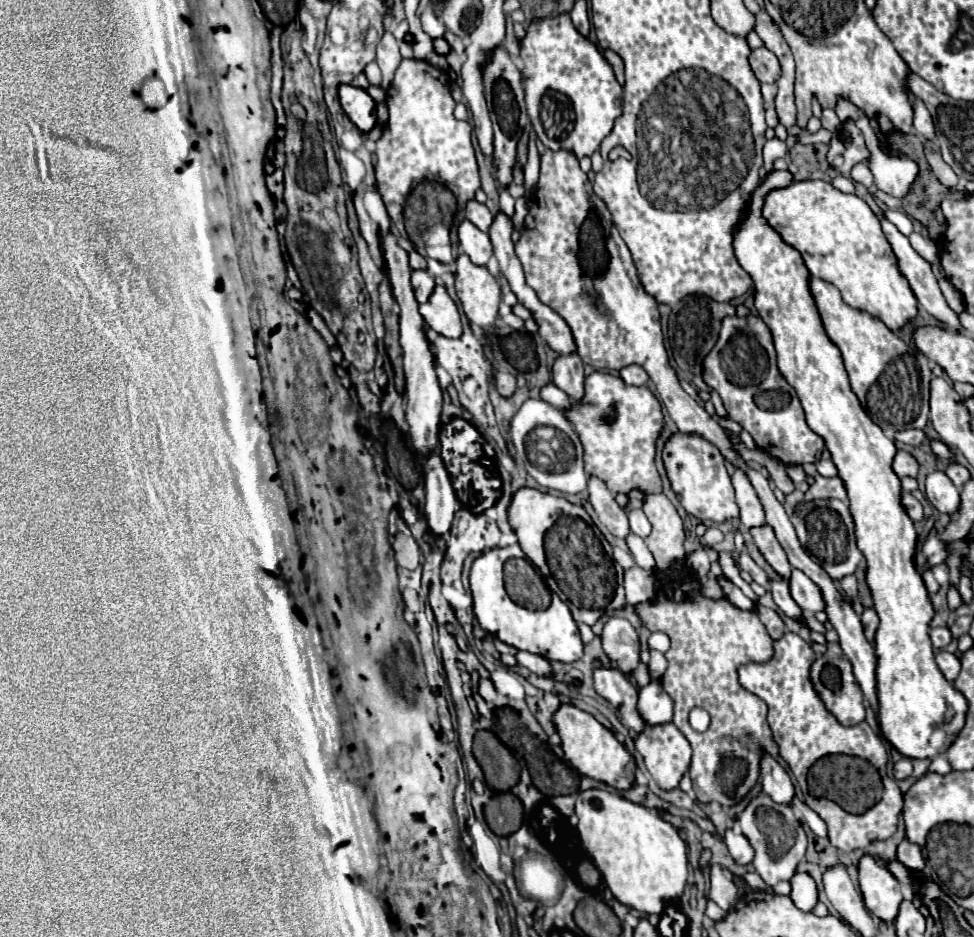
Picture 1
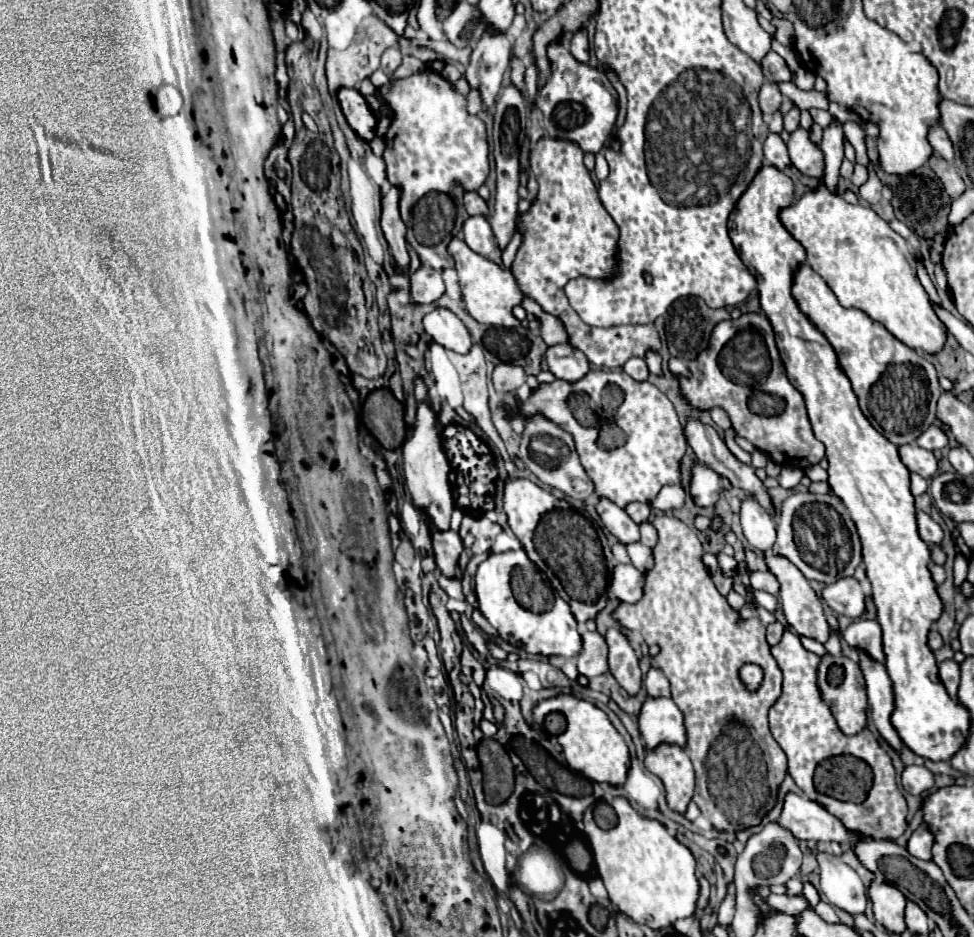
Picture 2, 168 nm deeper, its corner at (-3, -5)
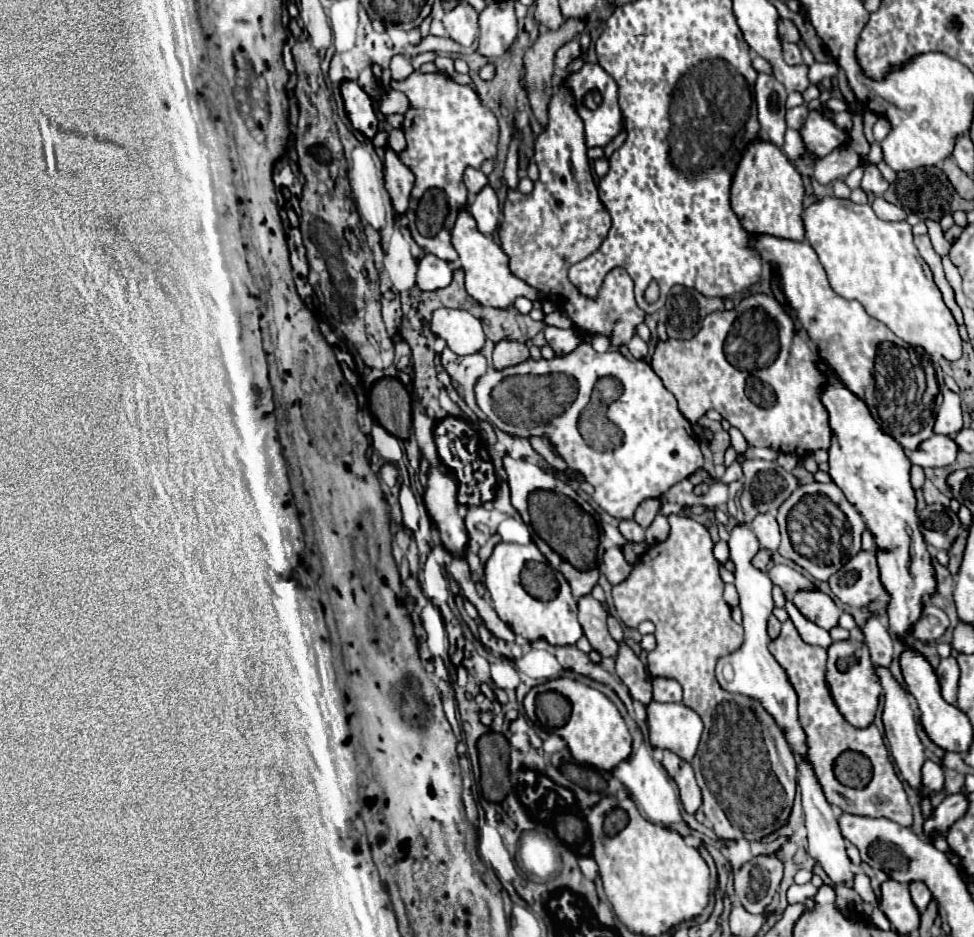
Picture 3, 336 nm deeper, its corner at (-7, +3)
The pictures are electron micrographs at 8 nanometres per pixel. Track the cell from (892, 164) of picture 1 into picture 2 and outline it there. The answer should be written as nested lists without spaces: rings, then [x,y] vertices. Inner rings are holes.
[[[845,122],[843,124],[843,132],[857,152],[855,162],[863,164],[863,166],[869,166],[869,156],[867,156],[867,146],[865,146],[865,138],[869,136],[867,126],[869,126],[869,122]]]

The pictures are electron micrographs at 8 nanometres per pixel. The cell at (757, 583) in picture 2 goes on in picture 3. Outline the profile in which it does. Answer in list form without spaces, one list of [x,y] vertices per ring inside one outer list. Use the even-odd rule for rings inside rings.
[[[775,564],[773,570],[769,572],[769,578],[773,580],[773,584],[777,584],[779,588],[783,588],[783,592],[787,596],[793,596],[799,590],[817,590],[815,584],[807,576],[803,576],[801,572],[797,572],[791,566]]]

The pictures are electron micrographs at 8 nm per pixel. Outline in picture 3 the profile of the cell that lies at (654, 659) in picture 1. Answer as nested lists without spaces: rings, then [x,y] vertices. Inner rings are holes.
[[[655,678],[653,680],[653,700],[657,702],[681,702],[681,686],[669,678]]]

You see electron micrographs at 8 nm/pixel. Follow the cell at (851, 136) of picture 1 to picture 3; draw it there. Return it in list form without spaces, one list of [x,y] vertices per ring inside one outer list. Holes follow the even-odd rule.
[[[841,146],[831,154],[815,160],[815,178],[821,184],[831,184],[839,178],[845,178],[853,168],[859,166],[859,156],[851,146]]]

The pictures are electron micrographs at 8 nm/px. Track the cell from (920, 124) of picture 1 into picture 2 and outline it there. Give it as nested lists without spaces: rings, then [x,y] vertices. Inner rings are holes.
[[[933,124],[929,128],[929,144],[933,146],[935,154],[939,154],[941,158],[947,158],[949,162],[953,160],[953,146],[951,146],[951,140],[947,138],[947,132],[939,126],[939,124]]]

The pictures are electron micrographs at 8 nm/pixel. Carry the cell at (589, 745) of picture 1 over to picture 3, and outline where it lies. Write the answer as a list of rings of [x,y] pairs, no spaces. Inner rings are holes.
[[[573,678],[547,680],[545,684],[529,690],[529,694],[524,698],[523,706],[525,715],[531,720],[530,722],[536,722],[535,696],[539,692],[545,692],[545,690],[555,690],[555,692],[563,694],[573,706],[569,722],[565,726],[557,728],[555,732],[569,746],[574,761],[587,762],[587,764],[591,764],[595,768],[603,768],[603,770],[613,770],[619,762],[623,762],[631,754],[631,736],[629,736],[627,724],[625,724],[623,716],[619,714],[619,710],[615,708],[615,704],[605,694],[601,694],[599,690],[595,690],[587,684],[581,684]]]

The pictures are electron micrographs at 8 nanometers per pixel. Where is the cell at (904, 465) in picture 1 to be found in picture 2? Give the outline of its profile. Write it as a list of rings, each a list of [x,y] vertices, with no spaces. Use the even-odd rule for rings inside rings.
[[[904,444],[898,448],[901,462],[909,468],[909,472],[915,472],[919,476],[923,476],[925,480],[933,478],[937,472],[937,460],[933,456],[933,452],[923,450],[915,444]]]

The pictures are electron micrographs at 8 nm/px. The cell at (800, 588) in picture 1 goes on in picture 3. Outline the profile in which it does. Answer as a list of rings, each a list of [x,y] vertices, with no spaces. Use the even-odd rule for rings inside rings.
[[[861,550],[839,572],[829,578],[831,592],[849,606],[867,606],[885,592],[879,580],[877,552]]]

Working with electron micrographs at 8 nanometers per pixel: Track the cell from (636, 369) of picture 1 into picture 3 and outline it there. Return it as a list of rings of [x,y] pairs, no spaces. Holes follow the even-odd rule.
[[[633,334],[633,338],[627,342],[627,348],[635,358],[645,358],[647,356],[647,344],[637,334]]]

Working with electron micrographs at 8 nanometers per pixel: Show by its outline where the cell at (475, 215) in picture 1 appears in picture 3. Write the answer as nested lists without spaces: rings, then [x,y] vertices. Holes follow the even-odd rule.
[[[467,166],[465,168],[465,174],[463,174],[463,180],[465,180],[465,186],[467,186],[467,190],[469,190],[469,194],[471,196],[475,196],[489,180],[487,180],[487,176],[481,172],[481,170],[477,170],[477,168],[471,168],[471,166]]]

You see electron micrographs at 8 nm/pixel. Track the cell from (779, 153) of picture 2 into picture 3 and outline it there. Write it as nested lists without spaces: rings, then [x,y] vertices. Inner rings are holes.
[[[759,72],[755,82],[755,102],[759,112],[759,124],[767,136],[777,146],[783,146],[783,134],[785,134],[785,100],[787,92],[783,84],[771,76]]]

